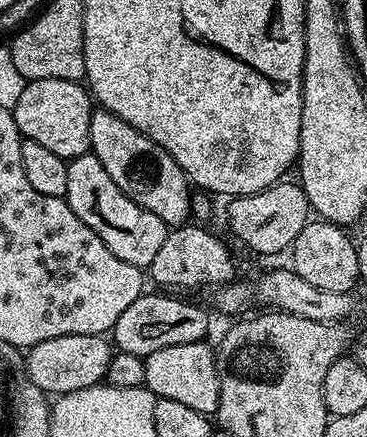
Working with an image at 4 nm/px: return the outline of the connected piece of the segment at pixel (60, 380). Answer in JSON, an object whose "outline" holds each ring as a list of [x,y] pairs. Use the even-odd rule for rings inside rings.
{"outline":[[[76,334],[55,336],[55,340],[43,340],[28,347],[24,355],[25,370],[31,380],[47,396],[60,396],[79,388],[91,388],[105,382],[105,373],[111,364],[114,347],[108,337],[100,334]]]}

